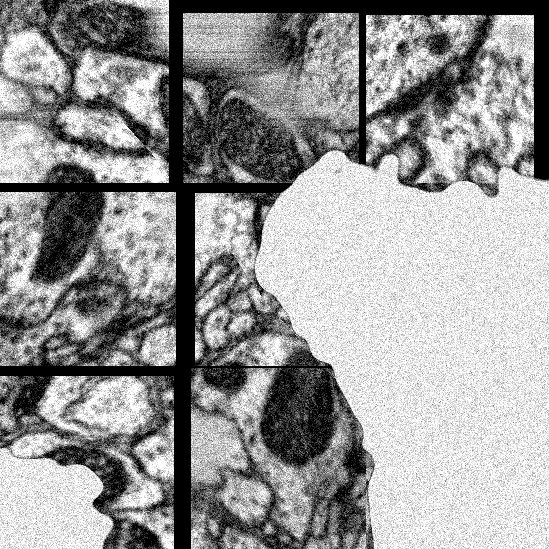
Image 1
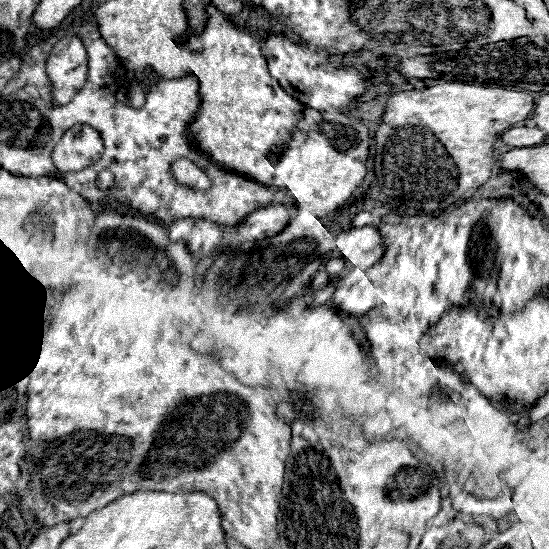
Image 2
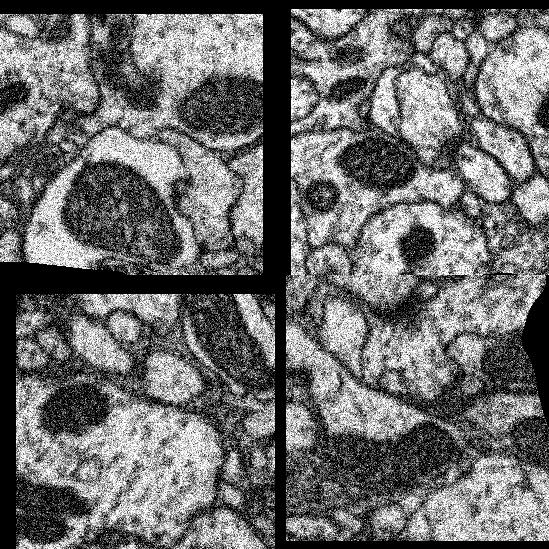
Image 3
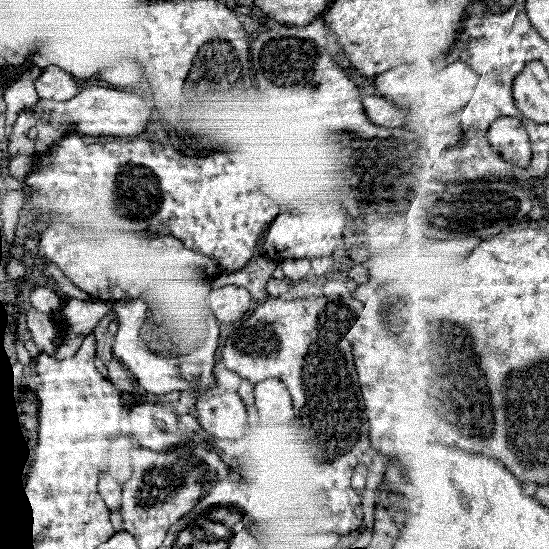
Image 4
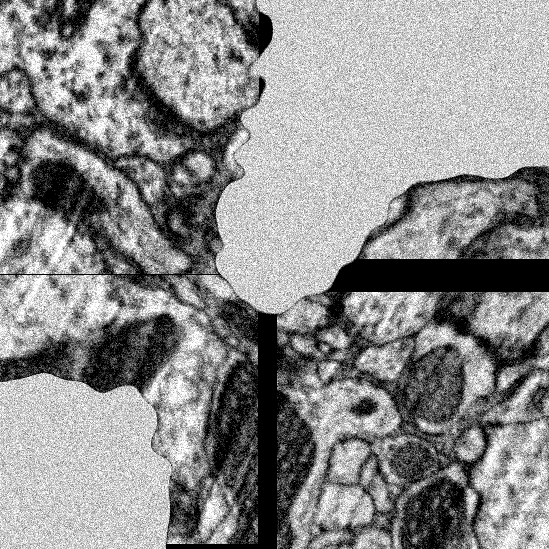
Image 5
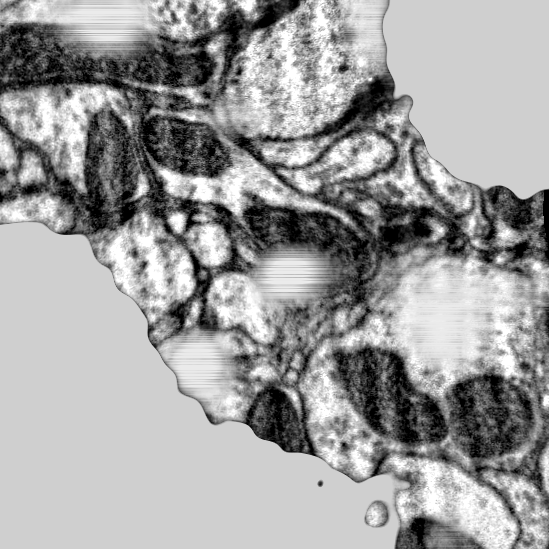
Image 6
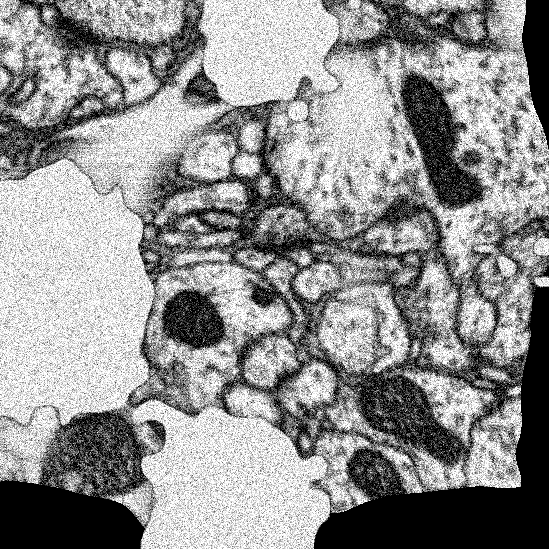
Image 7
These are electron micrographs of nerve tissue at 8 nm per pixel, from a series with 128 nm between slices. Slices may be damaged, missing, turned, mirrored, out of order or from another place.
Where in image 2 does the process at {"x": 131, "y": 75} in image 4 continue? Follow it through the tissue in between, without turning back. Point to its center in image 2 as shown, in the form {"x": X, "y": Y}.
{"x": 519, "y": 137}

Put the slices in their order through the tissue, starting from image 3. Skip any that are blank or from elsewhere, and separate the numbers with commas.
3, 7, 1, 6, 4, 2, 5

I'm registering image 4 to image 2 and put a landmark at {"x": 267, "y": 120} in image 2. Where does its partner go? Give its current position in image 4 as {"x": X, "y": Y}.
{"x": 351, "y": 43}

